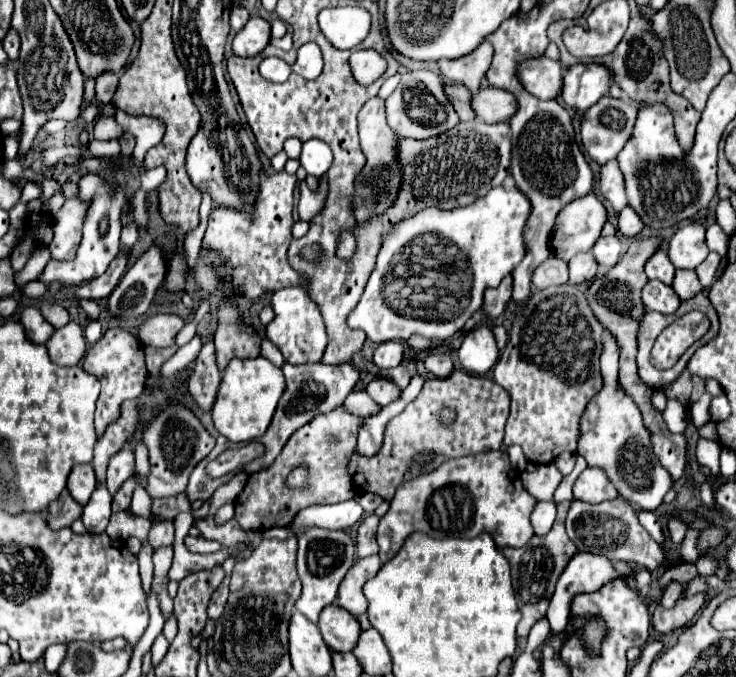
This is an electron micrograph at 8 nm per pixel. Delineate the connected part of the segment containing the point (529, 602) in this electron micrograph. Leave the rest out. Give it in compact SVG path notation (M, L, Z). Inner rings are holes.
M570 502L558 504L556 522L554 522L552 530L546 536L532 536L526 542L526 546L522 546L522 548L504 548L502 550L504 556L508 558L510 566L512 566L512 584L514 584L518 608L522 612L522 620L518 624L518 636L520 638L526 638L530 628L534 626L534 622L546 616L550 598L554 594L556 580L560 578L560 574L566 568L568 560L576 554L576 546L566 536L566 530L564 530L564 518L566 518L566 512L568 512L568 504Z

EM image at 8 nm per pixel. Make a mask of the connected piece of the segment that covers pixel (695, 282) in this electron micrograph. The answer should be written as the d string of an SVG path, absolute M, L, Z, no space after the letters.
M678 270L676 276L674 276L674 282L672 282L672 288L676 290L676 294L682 300L688 300L688 298L692 298L698 292L704 290L700 286L700 280L696 278L696 272L694 270Z

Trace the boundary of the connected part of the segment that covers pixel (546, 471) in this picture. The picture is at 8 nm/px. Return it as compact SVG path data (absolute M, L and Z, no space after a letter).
M554 462L538 466L534 472L522 474L522 482L526 484L526 490L534 498L542 498L542 500L552 500L552 494L560 484L560 480L562 480L562 474L558 472Z

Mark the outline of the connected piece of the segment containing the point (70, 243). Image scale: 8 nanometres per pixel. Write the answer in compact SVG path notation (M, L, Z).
M76 198L66 200L66 204L54 214L54 238L48 246L54 260L72 260L82 238L82 224L86 216L88 202Z

